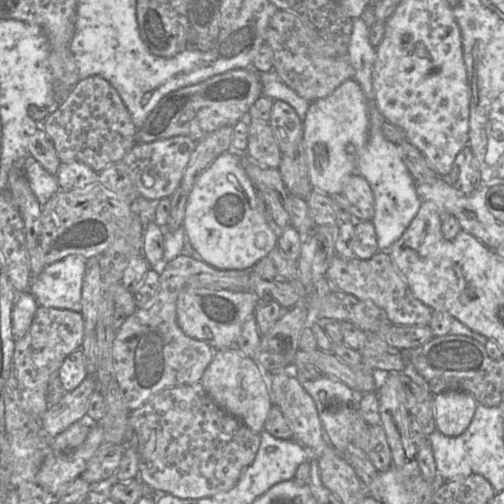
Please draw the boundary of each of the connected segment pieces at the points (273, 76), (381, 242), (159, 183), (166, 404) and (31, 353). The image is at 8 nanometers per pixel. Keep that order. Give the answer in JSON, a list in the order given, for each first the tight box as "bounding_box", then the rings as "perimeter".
[{"bounding_box":[257,71,311,121],"perimeter":[[[274,71],[257,73],[262,84],[262,95],[272,100],[286,102],[295,110],[300,120],[303,121],[311,102],[289,88]]]},{"bounding_box":[356,100,422,251],"perimeter":[[[375,100],[367,101],[367,104],[370,127],[367,142],[357,159],[356,172],[368,181],[374,195],[372,223],[376,232],[378,250],[388,251],[414,219],[422,200],[416,191],[417,183],[403,162],[399,146],[383,135],[382,123],[386,120],[378,111]]]},{"bounding_box":[121,136,196,200],"perimeter":[[[176,136],[150,143],[136,143],[121,161],[129,168],[138,194],[148,200],[169,198],[180,185],[196,143],[187,136]]]},{"bounding_box":[128,382,260,499],"perimeter":[[[200,382],[161,391],[140,408],[131,411],[128,421],[138,438],[138,479],[158,493],[171,494],[180,499],[201,499],[231,490],[238,483],[245,470],[253,463],[260,445],[259,434],[252,432],[242,421],[218,407],[208,396]]]},{"bounding_box":[13,306,85,417],"perimeter":[[[38,306],[33,321],[23,338],[16,341],[13,371],[25,411],[41,417],[49,408],[46,390],[49,379],[58,373],[70,353],[81,348],[85,334],[81,313],[71,310]]]}]

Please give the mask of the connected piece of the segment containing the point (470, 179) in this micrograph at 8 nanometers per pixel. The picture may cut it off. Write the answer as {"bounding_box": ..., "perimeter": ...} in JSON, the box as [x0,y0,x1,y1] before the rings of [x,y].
{"bounding_box":[443,145,482,194],"perimeter":[[[469,145],[458,153],[449,175],[443,178],[447,178],[455,189],[464,194],[478,189],[482,181],[480,167]]]}

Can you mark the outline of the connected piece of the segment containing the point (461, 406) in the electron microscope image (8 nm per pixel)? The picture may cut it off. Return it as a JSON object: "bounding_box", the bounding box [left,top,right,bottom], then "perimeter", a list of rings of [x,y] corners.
{"bounding_box":[434,391,478,437],"perimeter":[[[445,391],[434,397],[436,429],[450,437],[461,435],[470,425],[478,402],[464,391]]]}

